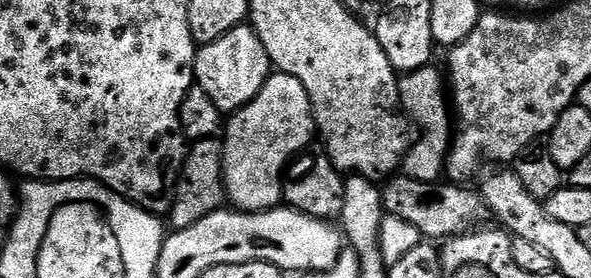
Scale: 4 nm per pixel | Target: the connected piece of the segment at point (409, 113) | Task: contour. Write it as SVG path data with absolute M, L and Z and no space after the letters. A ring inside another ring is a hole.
M434 67L416 69L414 73L406 73L399 81L399 104L404 116L417 124L417 137L410 144L405 154L403 169L415 180L436 182L445 172L445 158L451 148L451 129L449 119L443 113L443 73Z

